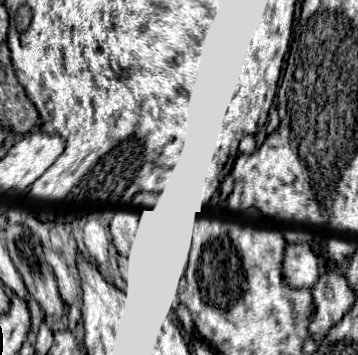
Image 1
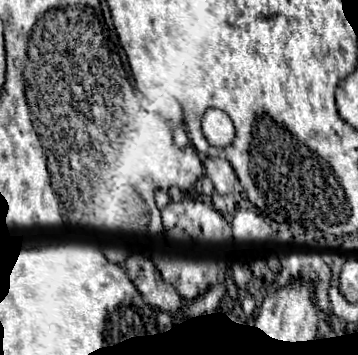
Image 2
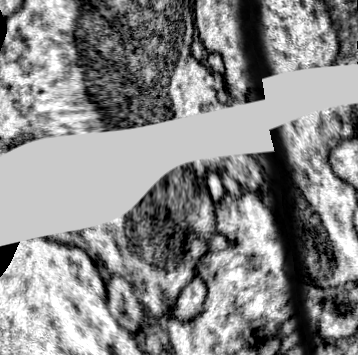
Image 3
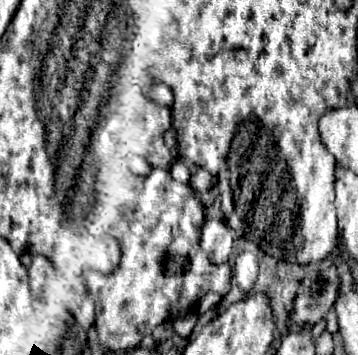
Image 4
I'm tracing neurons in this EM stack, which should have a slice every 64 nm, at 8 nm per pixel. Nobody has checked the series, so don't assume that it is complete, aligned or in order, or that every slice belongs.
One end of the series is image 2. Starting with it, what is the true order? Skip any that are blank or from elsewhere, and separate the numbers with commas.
2, 3, 4, 1

